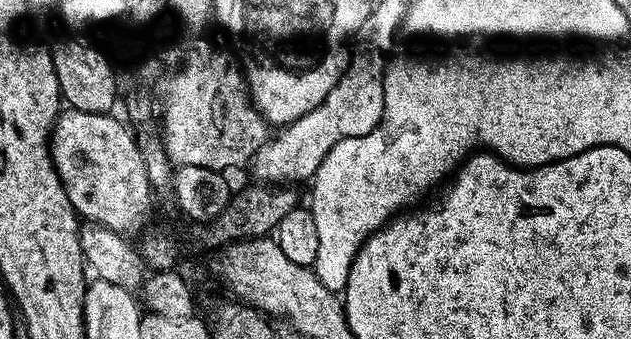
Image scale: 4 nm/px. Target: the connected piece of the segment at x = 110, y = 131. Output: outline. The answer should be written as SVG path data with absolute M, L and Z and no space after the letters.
M73 109L63 110L54 120L54 130L50 132L50 156L54 158L54 168L68 193L68 201L72 201L75 211L85 222L99 223L118 235L133 237L147 226L145 223L150 213L152 188L135 132L125 122L122 124L113 117L110 113L101 115Z

